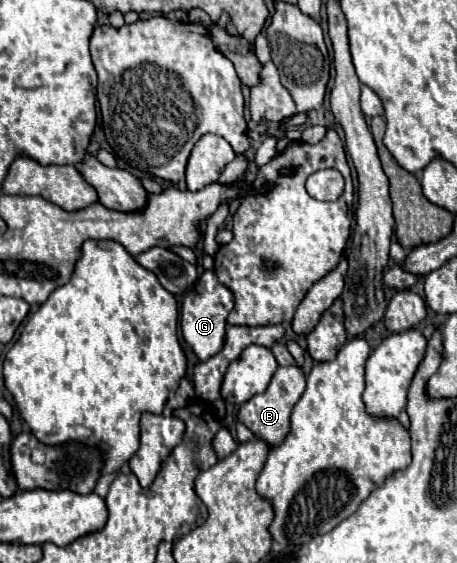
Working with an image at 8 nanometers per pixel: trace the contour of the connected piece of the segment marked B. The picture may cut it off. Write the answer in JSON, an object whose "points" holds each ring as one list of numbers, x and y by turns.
{"points":[[289,365,289,367,279,367,267,387,265,393,251,397,247,403,241,405,237,419,255,433,255,437,263,439,269,447,277,447,283,443,283,439,287,437,287,433,291,431,291,411,295,407,295,403,299,401,301,393,305,391,305,375,297,365]]}

